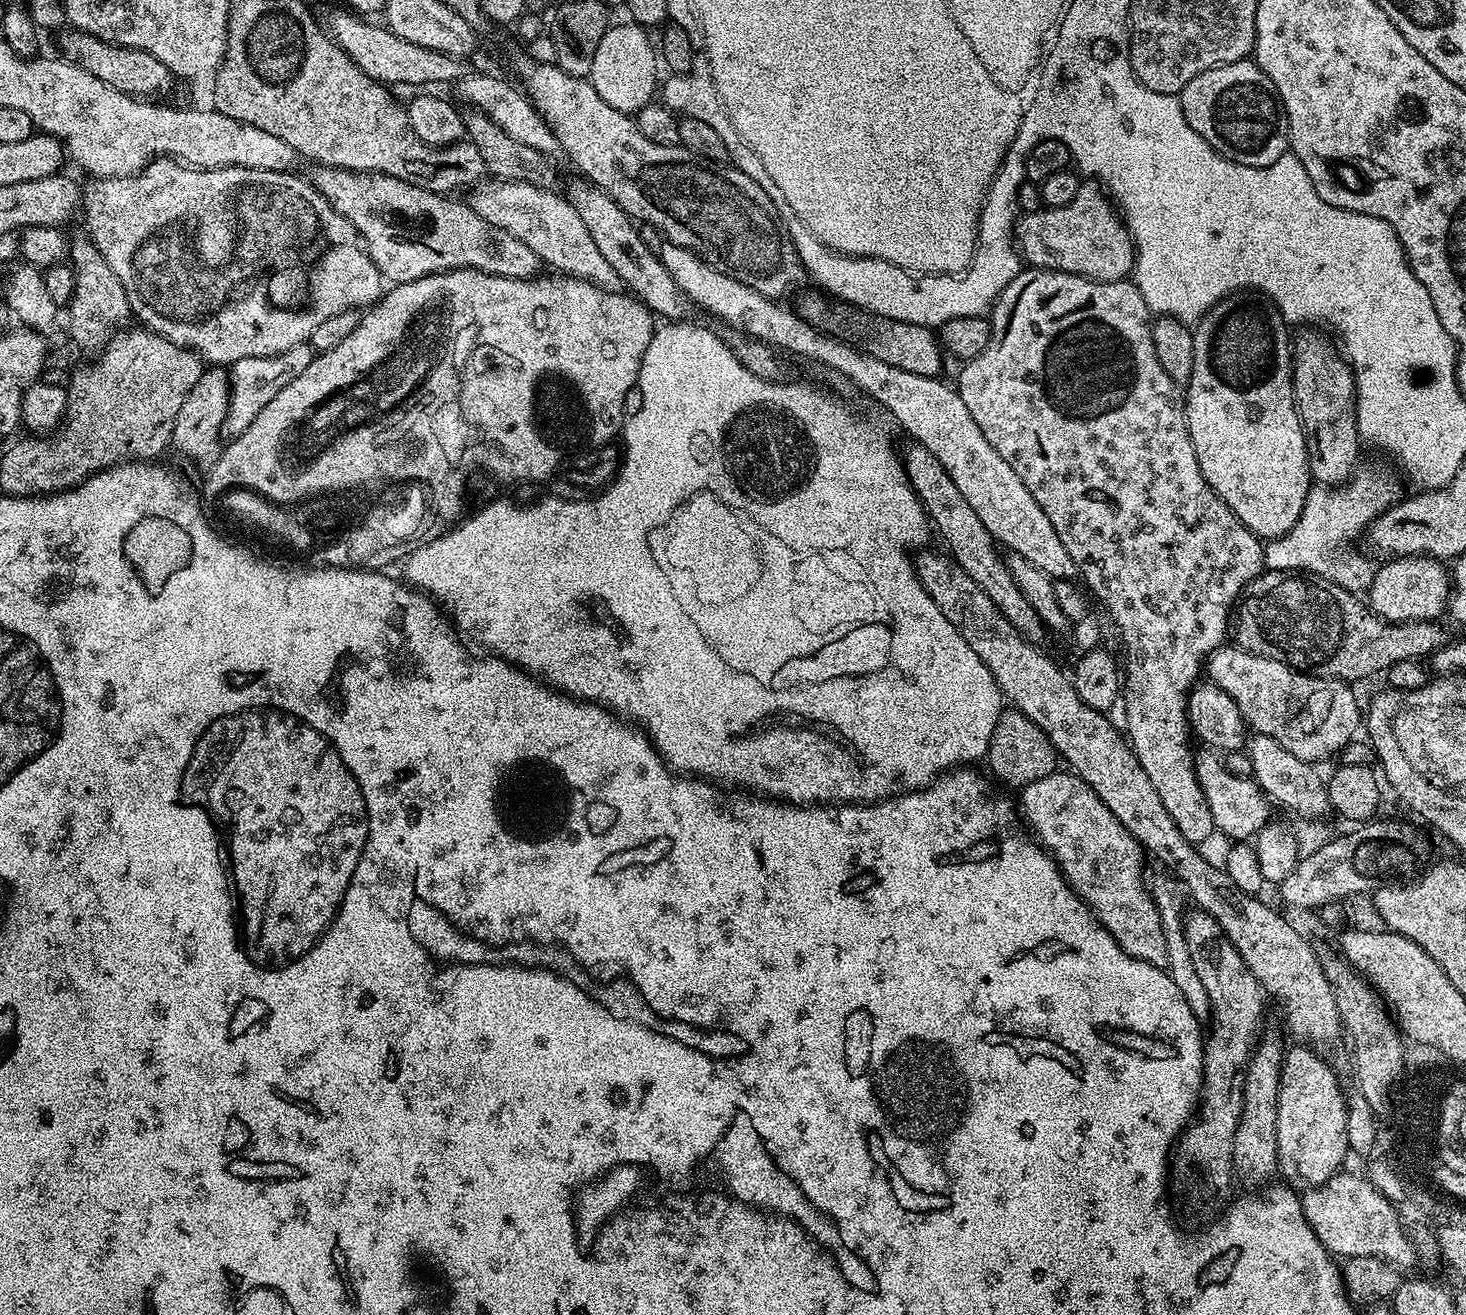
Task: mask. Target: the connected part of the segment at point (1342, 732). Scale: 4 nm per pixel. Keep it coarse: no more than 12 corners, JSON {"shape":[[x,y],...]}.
{"shape":[[1221,646],[1207,679],[1257,734],[1311,764],[1362,708],[1347,681]]}

